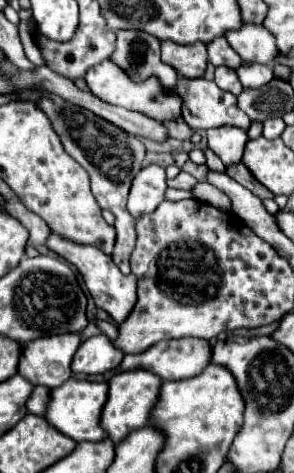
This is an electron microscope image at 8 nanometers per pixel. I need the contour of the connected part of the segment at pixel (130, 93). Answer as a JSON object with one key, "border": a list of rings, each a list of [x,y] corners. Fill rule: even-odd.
{"border":[[[110,59],[92,67],[84,79],[86,79],[90,93],[94,93],[98,99],[102,99],[110,105],[118,105],[118,107],[124,107],[130,111],[140,111],[140,113],[146,113],[148,117],[158,117],[160,121],[170,121],[170,119],[180,115],[180,103],[182,101],[178,101],[174,91],[172,93],[160,93],[160,85],[154,79],[134,85],[130,81],[130,77],[126,77],[126,73],[122,73],[122,69],[118,69],[118,65],[114,65]]]}

